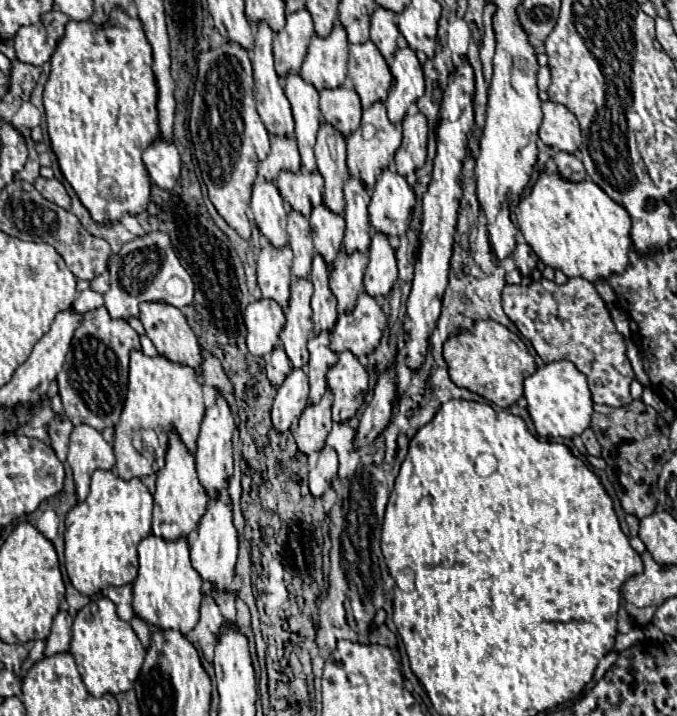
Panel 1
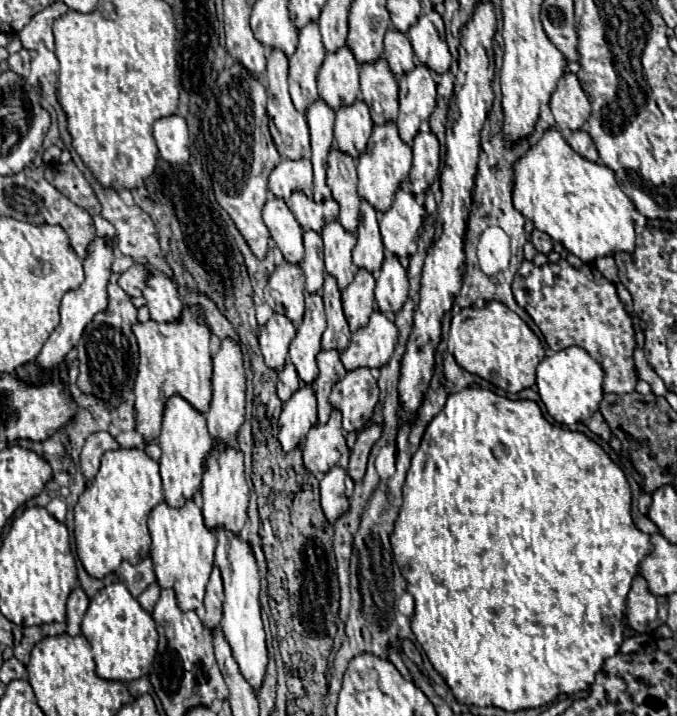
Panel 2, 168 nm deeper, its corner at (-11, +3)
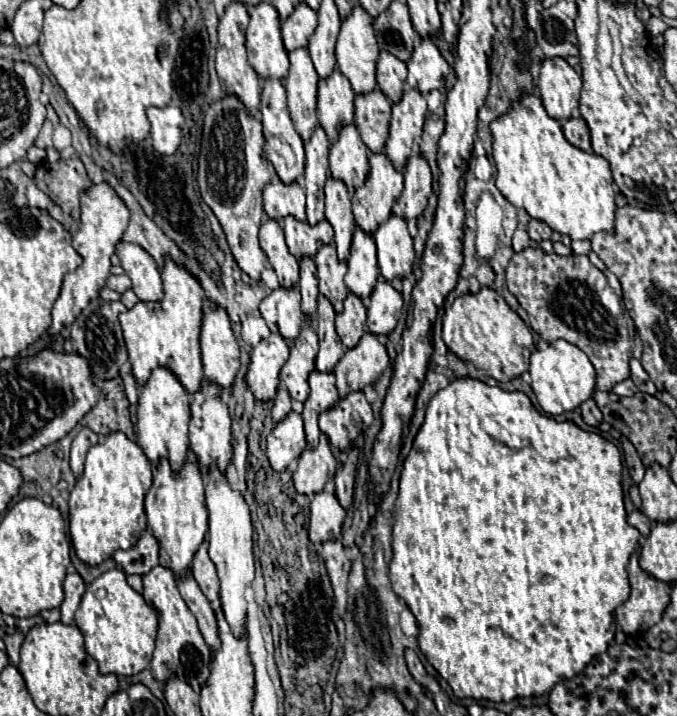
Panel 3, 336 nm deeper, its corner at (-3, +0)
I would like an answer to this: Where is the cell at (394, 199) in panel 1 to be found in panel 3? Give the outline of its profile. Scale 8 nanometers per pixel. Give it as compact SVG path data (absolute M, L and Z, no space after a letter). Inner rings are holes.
M391 215L375 233L373 233L379 257L379 269L385 281L393 281L395 277L403 279L413 271L415 251L413 239L407 231L405 219Z

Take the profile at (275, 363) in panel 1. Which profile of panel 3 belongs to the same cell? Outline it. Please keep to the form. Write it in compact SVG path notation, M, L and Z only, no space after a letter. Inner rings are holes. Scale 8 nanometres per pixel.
M279 387L277 397L273 399L271 413L273 413L273 421L275 423L283 421L283 417L287 417L287 413L291 413L291 397L289 397L289 393L287 393L285 387Z

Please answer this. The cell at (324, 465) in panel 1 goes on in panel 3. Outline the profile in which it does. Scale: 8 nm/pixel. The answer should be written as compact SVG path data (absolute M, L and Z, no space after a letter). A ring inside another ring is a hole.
M317 493L311 499L311 523L309 541L321 545L325 541L335 541L341 535L341 525L345 519L345 509L339 505L333 493Z

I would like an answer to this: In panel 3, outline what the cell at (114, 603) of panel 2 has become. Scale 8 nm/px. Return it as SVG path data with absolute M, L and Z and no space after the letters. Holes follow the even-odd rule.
M119 567L101 573L93 583L87 585L87 591L75 613L75 625L81 629L85 649L99 663L101 673L131 677L149 665L157 637L157 613L145 603L141 593L129 587L125 573Z

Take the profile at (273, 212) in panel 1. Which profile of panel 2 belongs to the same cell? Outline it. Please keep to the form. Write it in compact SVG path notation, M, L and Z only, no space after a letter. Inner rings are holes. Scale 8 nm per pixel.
M267 192L267 202L263 208L263 222L271 232L271 238L283 252L287 262L299 264L303 260L303 230L287 208L287 204L281 198L275 198L275 194Z

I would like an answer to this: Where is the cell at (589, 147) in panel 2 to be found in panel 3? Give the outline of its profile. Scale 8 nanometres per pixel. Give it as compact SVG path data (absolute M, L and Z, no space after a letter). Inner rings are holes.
M571 117L567 121L561 121L561 127L563 127L563 133L569 143L573 143L575 147L579 147L583 151L589 151L589 153L593 151L591 141L589 141L589 129L587 129L587 123L583 121L583 117Z

